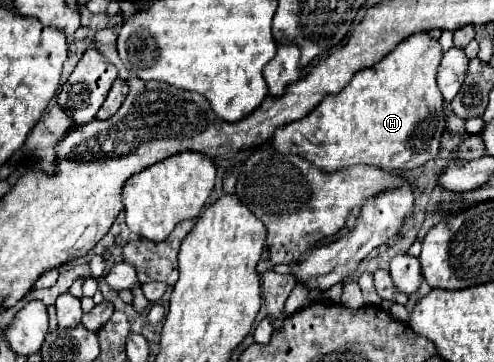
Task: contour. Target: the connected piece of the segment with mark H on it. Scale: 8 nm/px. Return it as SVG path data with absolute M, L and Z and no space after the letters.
M428 34L410 36L410 40L404 40L402 44L398 44L398 48L394 48L394 52L390 52L390 56L384 56L374 68L364 68L362 72L356 72L354 78L350 80L350 84L342 92L326 96L308 116L304 116L298 122L290 122L290 124L284 124L282 128L276 128L276 132L272 136L272 148L280 154L302 154L308 162L312 162L316 168L320 168L324 172L334 172L334 170L350 168L356 164L372 164L372 166L380 166L384 170L404 170L404 172L424 166L428 160L436 158L438 148L440 148L440 136L444 134L444 100L442 100L442 94L436 84L436 68L438 68L440 60L442 60L442 48L436 40L432 40Z

